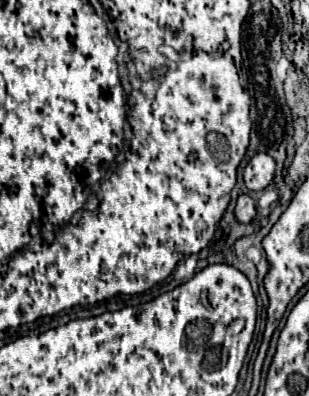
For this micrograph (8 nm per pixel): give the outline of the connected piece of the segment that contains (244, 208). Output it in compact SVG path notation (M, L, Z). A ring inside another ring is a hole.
M242 194L236 204L236 218L240 222L252 222L254 216L256 216L256 202L250 196Z

